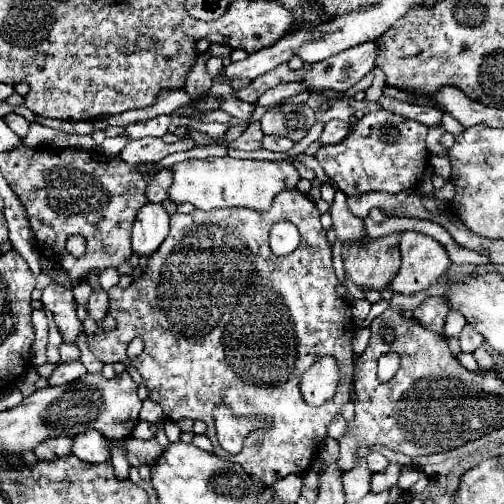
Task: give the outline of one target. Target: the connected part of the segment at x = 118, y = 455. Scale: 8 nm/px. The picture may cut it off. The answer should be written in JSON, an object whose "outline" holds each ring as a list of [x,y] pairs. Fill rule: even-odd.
{"outline":[[[114,449],[112,451],[112,465],[114,465],[114,473],[120,475],[120,479],[128,479],[128,471],[130,471],[130,465],[128,465],[128,459],[126,459],[126,453],[124,449]]]}

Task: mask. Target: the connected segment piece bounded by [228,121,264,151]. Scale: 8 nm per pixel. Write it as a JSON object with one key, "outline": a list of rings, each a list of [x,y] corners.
{"outline":[[[254,121],[248,125],[248,129],[242,133],[242,137],[238,137],[236,141],[228,143],[230,149],[242,149],[242,151],[256,151],[262,147],[262,129],[260,129],[260,123]]]}

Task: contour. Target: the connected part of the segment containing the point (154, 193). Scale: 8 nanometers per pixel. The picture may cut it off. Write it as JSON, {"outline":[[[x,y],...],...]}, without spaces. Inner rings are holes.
{"outline":[[[162,169],[160,173],[156,173],[146,189],[146,199],[150,203],[162,203],[166,199],[166,191],[168,191],[168,183],[172,181],[172,173],[168,169]]]}

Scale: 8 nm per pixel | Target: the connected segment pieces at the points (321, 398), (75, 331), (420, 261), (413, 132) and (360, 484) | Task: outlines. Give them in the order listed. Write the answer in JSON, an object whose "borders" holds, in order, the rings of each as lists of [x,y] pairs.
{"borders":[[[[326,356],[313,364],[300,379],[300,393],[308,405],[322,405],[336,393],[340,369],[334,357]]],[[[50,283],[42,291],[42,305],[44,309],[52,311],[64,341],[74,343],[82,333],[82,323],[76,317],[76,299],[72,295],[72,289],[66,289],[58,283]]],[[[404,231],[400,241],[402,265],[398,275],[390,283],[390,289],[394,293],[410,295],[424,291],[440,277],[444,277],[448,267],[452,265],[446,249],[428,235]]],[[[388,111],[366,113],[358,123],[352,125],[352,131],[342,143],[322,145],[316,159],[336,189],[344,191],[346,195],[358,195],[364,191],[400,193],[416,185],[426,169],[426,131],[426,125],[400,119],[400,115],[392,115]]],[[[360,459],[358,465],[342,475],[342,483],[346,489],[346,501],[360,501],[364,495],[370,493],[370,479],[372,471],[368,469],[366,461]]]]}

